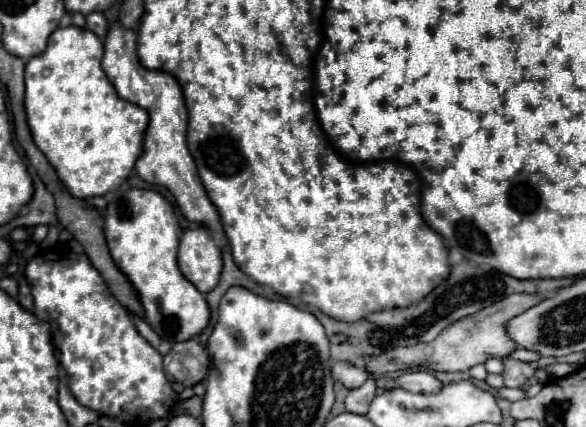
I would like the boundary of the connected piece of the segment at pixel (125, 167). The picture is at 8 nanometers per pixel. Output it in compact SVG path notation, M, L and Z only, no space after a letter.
M68 26L56 28L48 38L46 52L26 64L26 114L34 144L46 154L58 178L64 180L64 186L76 198L104 196L120 188L142 156L142 138L148 126L148 112L116 94L102 70L102 56L104 44L92 30Z

